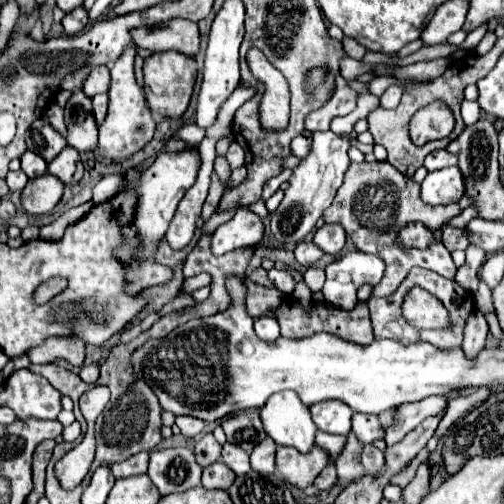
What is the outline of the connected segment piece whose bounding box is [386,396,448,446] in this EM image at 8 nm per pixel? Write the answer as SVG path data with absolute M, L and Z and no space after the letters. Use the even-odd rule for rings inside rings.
M438 396L438 398L426 398L422 402L416 404L402 404L396 410L394 422L386 428L386 444L394 444L398 440L402 440L410 430L414 430L424 418L440 414L448 404L446 396Z

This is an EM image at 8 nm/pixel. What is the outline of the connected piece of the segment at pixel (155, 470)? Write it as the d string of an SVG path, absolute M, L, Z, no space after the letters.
M168 448L150 452L148 476L162 496L200 486L202 468L190 448Z

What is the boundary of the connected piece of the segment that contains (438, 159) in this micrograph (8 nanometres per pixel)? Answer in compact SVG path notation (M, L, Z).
M434 150L424 160L424 166L426 166L428 172L440 170L440 168L446 168L446 166L454 166L454 164L458 164L458 156L450 154L448 150Z

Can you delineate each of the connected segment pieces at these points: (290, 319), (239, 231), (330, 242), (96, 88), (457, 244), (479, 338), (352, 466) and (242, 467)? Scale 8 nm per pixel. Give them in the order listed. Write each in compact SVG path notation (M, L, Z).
M288 296L288 298L282 300L280 306L270 308L270 312L278 320L284 338L304 338L304 336L312 336L312 334L318 334L318 332L330 332L330 334L340 336L344 340L350 340L354 344L370 344L374 340L366 302L358 302L354 310L346 312L346 310L338 310L336 306L330 306L328 302L316 302L316 304L312 302L310 308L304 308L298 300Z
M238 208L236 216L222 224L210 240L210 250L214 256L222 256L226 252L244 248L244 246L254 246L262 240L264 236L264 226L262 220L248 212L246 208Z
M324 224L314 234L314 244L328 254L338 254L344 248L346 232L340 224Z
M94 66L88 78L84 80L84 86L82 86L84 94L92 98L100 92L108 92L108 88L110 88L110 70L106 66Z
M444 226L442 230L442 244L454 252L454 250L466 250L468 248L468 236L464 228L454 228L454 226Z
M478 310L472 312L464 326L464 344L462 344L466 354L470 354L470 358L474 358L474 354L478 354L478 350L482 350L482 346L486 344L488 333L489 326L486 324L484 314Z
M350 432L340 456L336 458L338 484L350 484L356 482L356 478L364 476L360 454L362 454L362 442L356 438L354 432Z
M224 444L224 450L222 450L222 456L220 460L230 468L234 470L234 474L242 476L250 470L250 458L248 454L240 448L240 446L234 446L234 444Z

